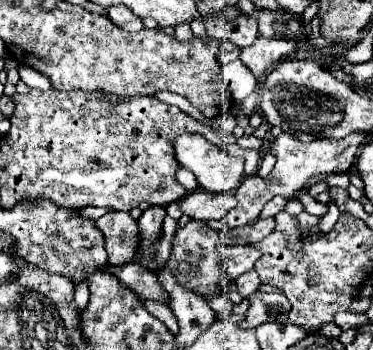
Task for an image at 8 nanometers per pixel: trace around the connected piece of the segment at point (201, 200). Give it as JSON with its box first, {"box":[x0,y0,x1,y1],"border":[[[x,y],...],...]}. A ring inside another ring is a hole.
{"box":[179,190,237,220],"border":[[[205,190],[189,192],[181,198],[179,208],[193,220],[221,220],[225,214],[237,206],[237,200],[231,194],[213,194]]]}

